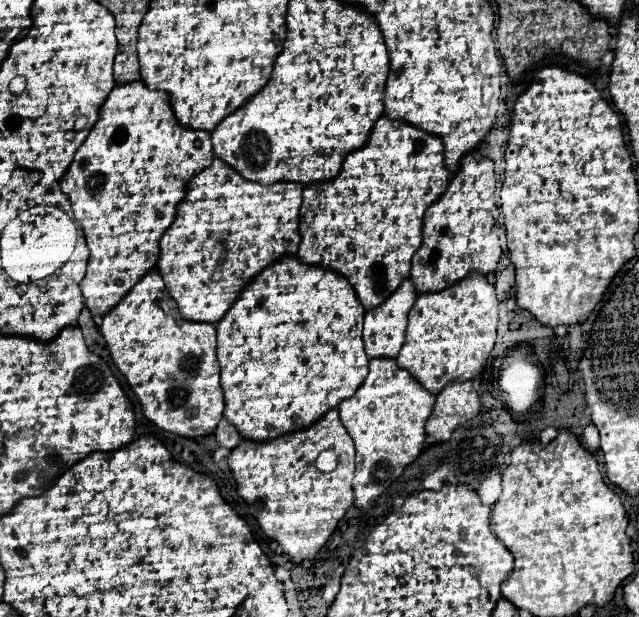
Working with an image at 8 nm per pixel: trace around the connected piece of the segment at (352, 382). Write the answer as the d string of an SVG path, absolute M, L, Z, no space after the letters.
M284 256L280 260L276 260L274 264L270 264L268 268L264 268L256 278L252 278L244 290L240 290L238 298L234 300L234 304L228 308L228 312L222 316L222 320L216 324L218 330L218 362L220 362L220 384L224 390L224 400L226 400L226 408L224 408L224 416L230 420L230 424L234 424L240 432L242 438L250 438L250 440L272 440L278 438L286 432L310 426L312 422L316 422L320 416L326 414L328 408L338 406L344 398L350 398L358 386L364 382L366 374L368 374L368 356L364 352L364 342L362 339L364 321L364 306L356 300L356 292L352 290L350 282L340 276L334 270L328 270L320 264L304 264L298 260L298 256Z

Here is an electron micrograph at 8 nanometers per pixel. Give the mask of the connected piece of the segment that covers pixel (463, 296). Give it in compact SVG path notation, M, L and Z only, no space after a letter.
M480 272L432 294L418 294L406 328L406 342L396 358L428 392L438 394L452 380L472 380L480 374L496 340L498 300L494 286Z

